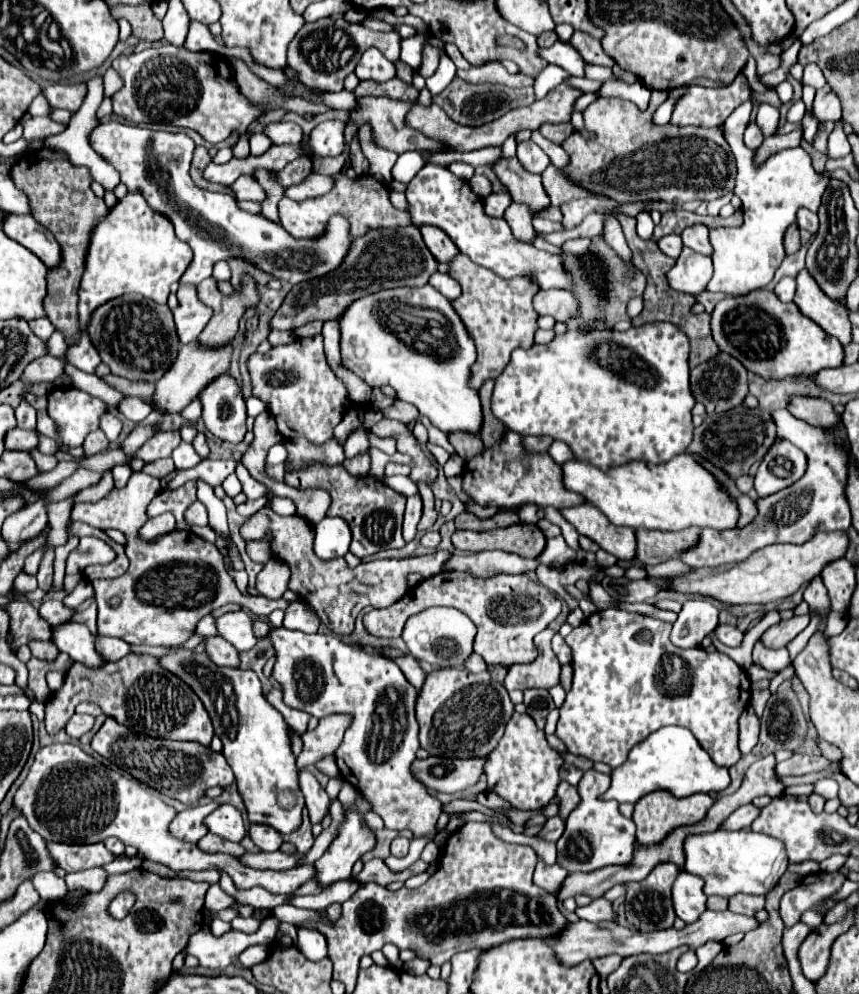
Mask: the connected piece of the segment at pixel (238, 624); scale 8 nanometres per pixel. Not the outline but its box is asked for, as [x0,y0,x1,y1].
[218,611,258,651]

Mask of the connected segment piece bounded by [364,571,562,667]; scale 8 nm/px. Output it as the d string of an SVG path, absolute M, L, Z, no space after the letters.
M458 571L458 585L418 585L394 605L372 609L364 617L364 625L376 637L400 637L404 621L412 613L418 613L420 609L428 609L432 605L456 607L466 613L478 627L474 651L486 661L486 665L504 667L512 667L516 663L532 663L538 657L534 637L556 619L562 607L558 597L554 597L542 585L530 581L528 575L498 573L494 577L482 579L472 573Z

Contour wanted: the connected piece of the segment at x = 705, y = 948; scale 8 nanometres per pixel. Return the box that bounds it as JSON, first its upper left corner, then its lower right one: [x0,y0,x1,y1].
[694,941,724,971]

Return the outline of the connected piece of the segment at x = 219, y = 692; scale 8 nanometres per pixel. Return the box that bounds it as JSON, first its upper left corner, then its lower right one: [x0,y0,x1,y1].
[158,649,304,835]

